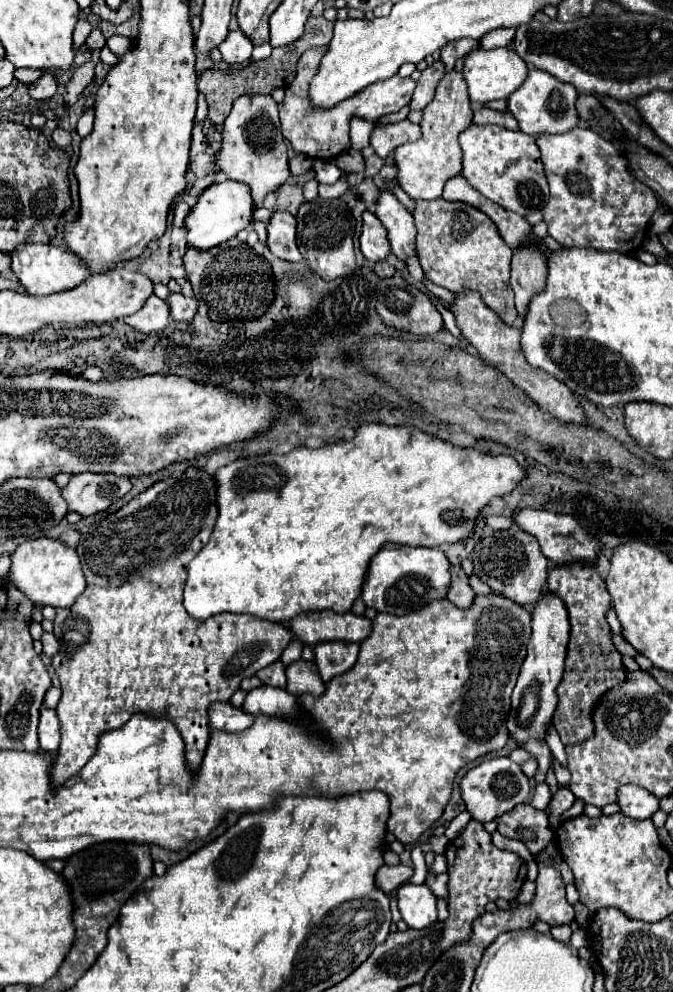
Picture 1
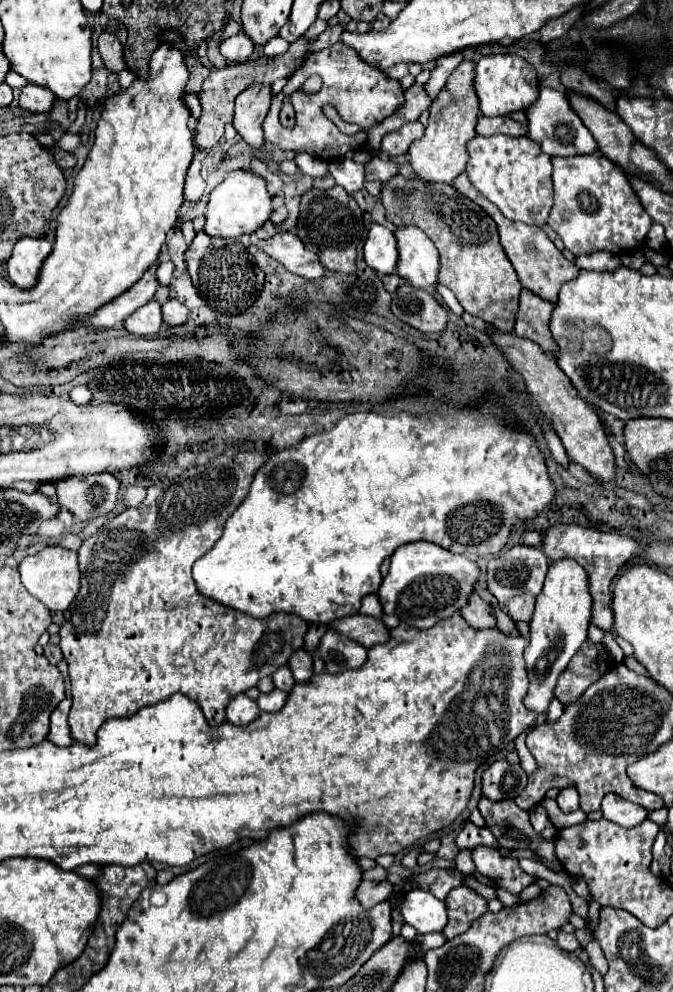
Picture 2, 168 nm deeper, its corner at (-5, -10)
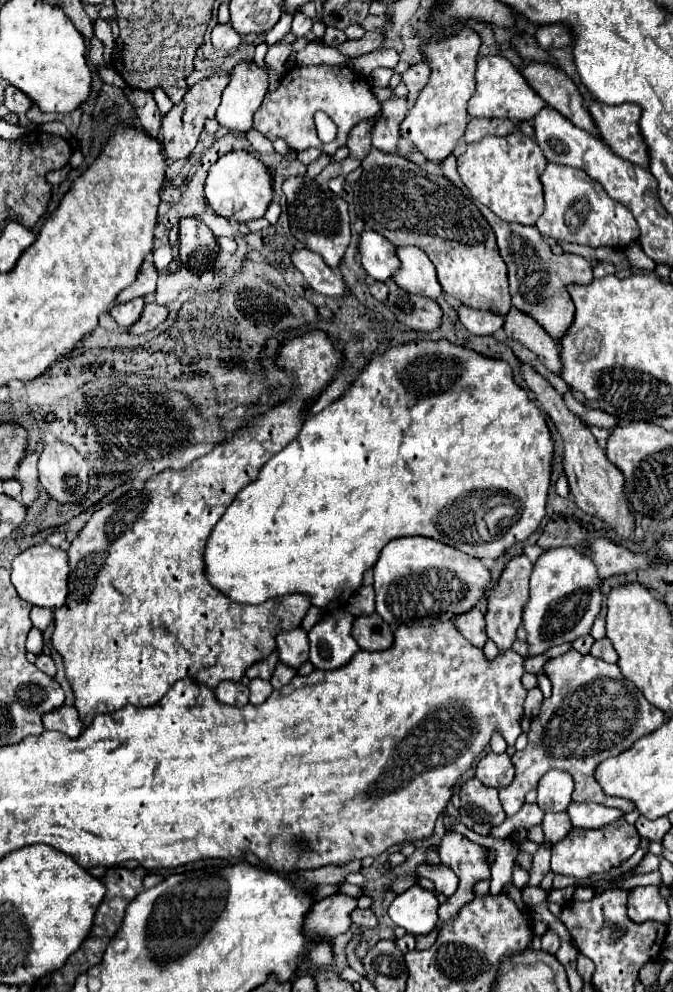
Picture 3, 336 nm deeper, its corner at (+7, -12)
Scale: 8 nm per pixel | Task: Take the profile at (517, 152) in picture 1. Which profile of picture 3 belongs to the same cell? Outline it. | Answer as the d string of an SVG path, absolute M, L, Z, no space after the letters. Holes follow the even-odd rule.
M516 131L506 137L484 137L478 143L466 145L466 151L458 155L458 173L470 195L494 211L508 223L534 225L544 211L540 173L546 167L538 143Z

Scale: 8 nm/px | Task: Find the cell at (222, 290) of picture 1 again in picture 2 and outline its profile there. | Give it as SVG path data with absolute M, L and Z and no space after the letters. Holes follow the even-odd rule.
M198 231L190 249L186 251L186 265L198 295L220 317L244 315L260 297L262 269L250 259L248 249L240 239L216 239Z

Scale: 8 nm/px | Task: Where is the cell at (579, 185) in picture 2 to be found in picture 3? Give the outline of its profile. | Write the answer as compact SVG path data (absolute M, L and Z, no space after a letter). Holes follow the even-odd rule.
M548 163L544 173L540 175L540 181L544 185L546 207L540 219L536 221L536 227L542 237L590 247L604 245L620 249L628 247L638 239L640 231L634 215L624 205L610 199L606 191L602 191L600 183L590 179L582 169Z

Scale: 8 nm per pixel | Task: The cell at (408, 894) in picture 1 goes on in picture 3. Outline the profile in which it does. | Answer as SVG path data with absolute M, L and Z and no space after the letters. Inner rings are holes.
M412 885L410 889L396 895L388 915L410 935L426 935L438 925L438 899L432 891Z

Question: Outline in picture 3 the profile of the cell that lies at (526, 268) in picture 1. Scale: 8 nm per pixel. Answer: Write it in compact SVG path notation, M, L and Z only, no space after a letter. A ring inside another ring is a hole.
M512 307L506 315L506 323L504 323L504 333L522 343L526 349L530 349L532 353L538 355L540 363L560 375L562 373L562 359L560 359L560 347L556 341L550 339L550 335L538 327L538 323L534 319L530 319L526 313L518 311L516 307Z

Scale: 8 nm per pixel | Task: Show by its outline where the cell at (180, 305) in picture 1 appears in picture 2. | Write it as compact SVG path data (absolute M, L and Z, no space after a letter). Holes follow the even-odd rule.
M168 299L164 305L162 305L162 315L164 315L164 323L168 327L178 327L178 325L184 325L186 319L188 319L188 309L176 301L176 299Z

